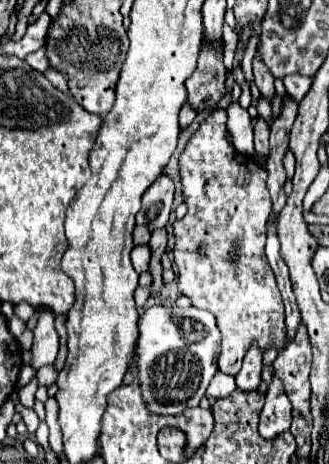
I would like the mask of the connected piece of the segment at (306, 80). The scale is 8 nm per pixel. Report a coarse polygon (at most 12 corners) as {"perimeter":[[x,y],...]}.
{"perimeter":[[288,75],[284,79],[286,93],[300,103],[310,91],[310,77]]}

